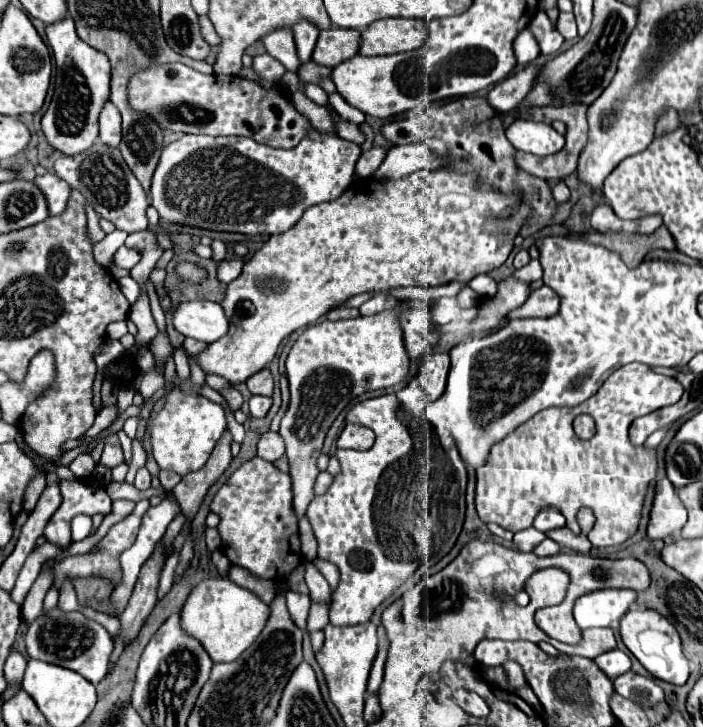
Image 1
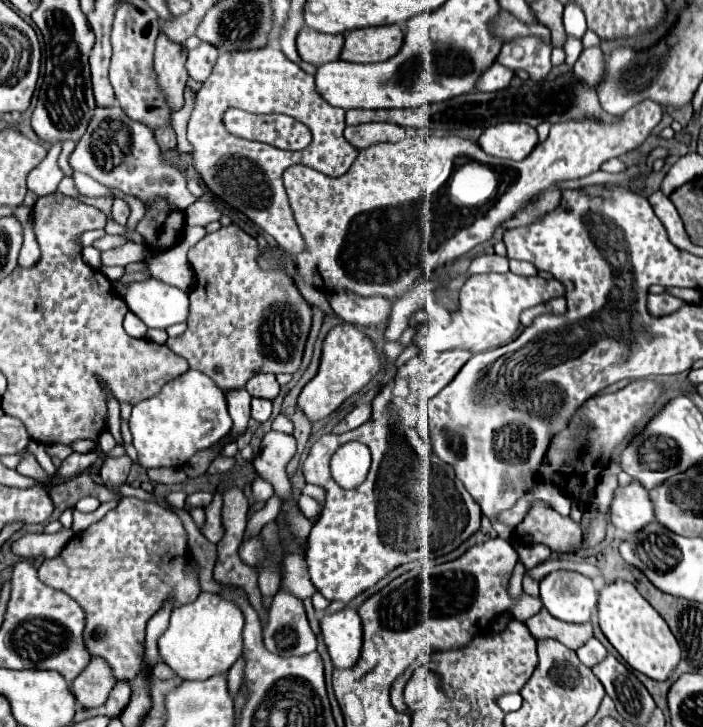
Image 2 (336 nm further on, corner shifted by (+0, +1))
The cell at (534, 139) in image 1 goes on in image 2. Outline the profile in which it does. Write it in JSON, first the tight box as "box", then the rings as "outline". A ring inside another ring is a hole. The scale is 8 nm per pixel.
{"box":[477,122,537,160],"outline":[[[503,122],[487,126],[477,144],[485,154],[509,160],[523,160],[537,146],[537,132],[525,122]]]}

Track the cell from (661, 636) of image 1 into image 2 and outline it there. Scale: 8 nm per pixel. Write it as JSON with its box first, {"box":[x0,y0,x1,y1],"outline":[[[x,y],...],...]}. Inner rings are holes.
{"box":[599,580,681,680],"outline":[[[615,580],[599,590],[599,628],[611,646],[621,654],[621,658],[637,672],[653,678],[667,680],[667,676],[675,670],[681,660],[681,648],[671,634],[667,622],[659,616],[659,612],[637,592],[637,588],[629,582]]]}

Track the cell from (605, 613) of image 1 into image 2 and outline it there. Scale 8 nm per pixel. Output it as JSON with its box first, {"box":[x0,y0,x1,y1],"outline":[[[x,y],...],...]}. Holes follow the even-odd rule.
{"box":[539,572,597,622],"outline":[[[551,572],[539,582],[539,590],[545,610],[563,622],[589,622],[597,610],[597,590],[591,578],[579,572]]]}

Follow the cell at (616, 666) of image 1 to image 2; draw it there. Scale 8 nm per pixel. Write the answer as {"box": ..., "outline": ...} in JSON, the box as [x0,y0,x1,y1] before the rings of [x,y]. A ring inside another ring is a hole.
{"box":[577,638,607,666],"outline":[[[591,638],[587,640],[579,650],[577,650],[577,656],[579,660],[585,664],[585,666],[595,666],[597,662],[601,662],[605,656],[607,656],[607,650],[603,648],[603,644],[597,640],[597,638]]]}

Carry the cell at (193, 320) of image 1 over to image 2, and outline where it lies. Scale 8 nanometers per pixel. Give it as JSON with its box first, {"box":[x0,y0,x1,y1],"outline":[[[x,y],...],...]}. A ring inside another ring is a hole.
{"box":[123,278,187,328],"outline":[[[147,278],[143,282],[129,282],[123,290],[123,300],[149,328],[167,328],[177,322],[187,322],[187,292],[161,280]]]}

